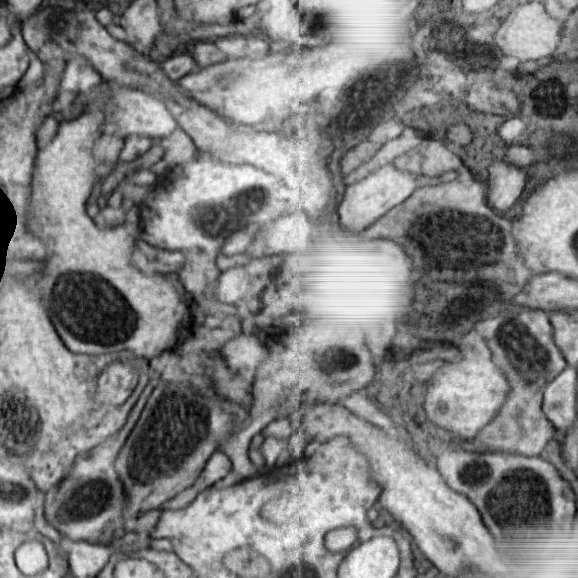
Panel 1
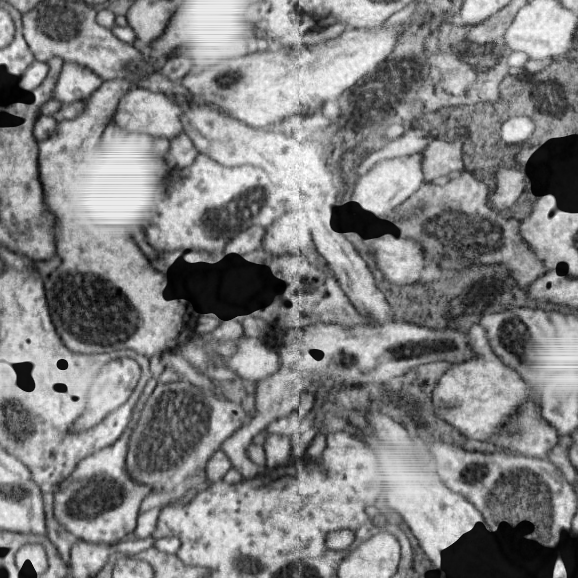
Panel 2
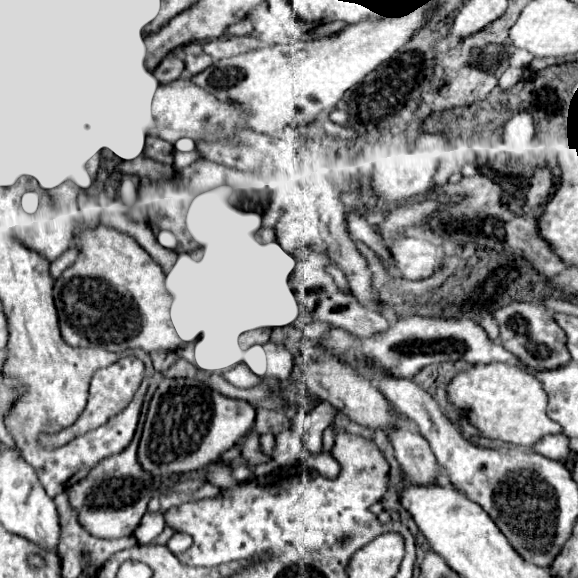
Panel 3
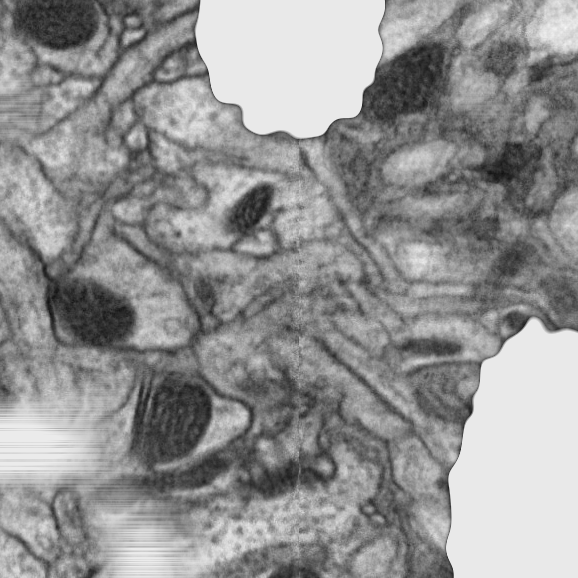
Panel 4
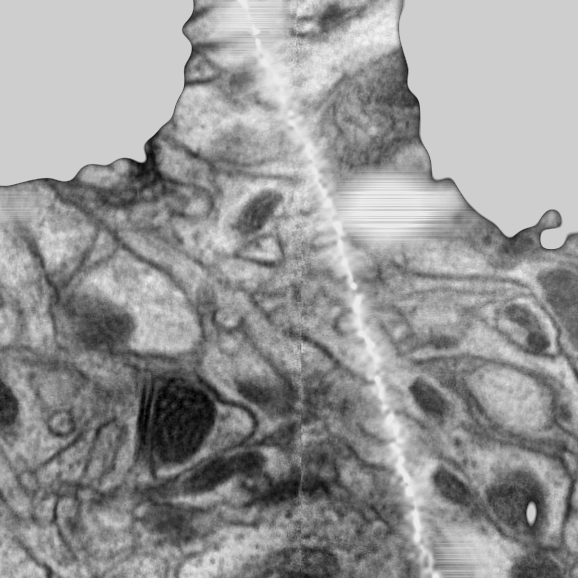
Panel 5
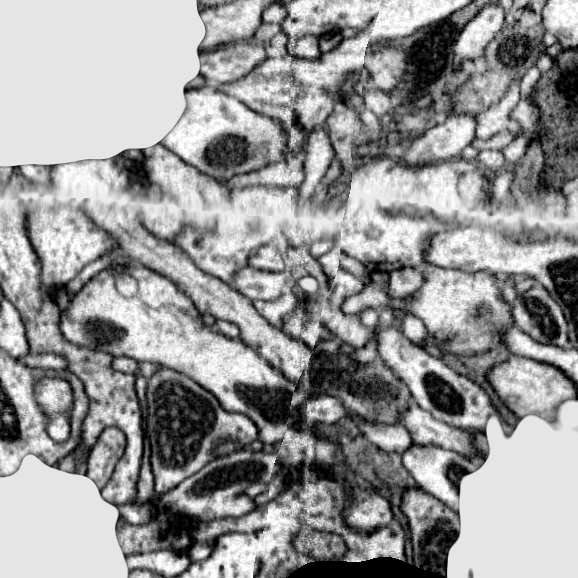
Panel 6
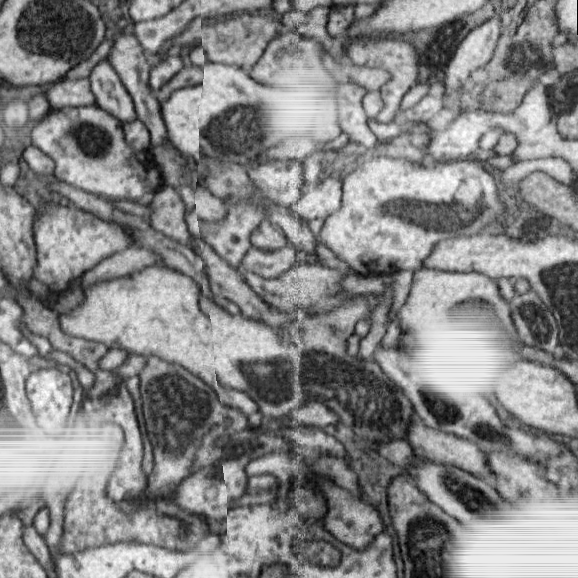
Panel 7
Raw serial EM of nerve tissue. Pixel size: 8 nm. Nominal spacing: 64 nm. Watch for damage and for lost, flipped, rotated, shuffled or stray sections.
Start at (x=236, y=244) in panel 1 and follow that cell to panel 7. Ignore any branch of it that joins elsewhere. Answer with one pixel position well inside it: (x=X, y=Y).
(x=266, y=236)

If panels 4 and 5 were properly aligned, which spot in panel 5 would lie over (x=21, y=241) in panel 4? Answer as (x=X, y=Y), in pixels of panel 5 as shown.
(x=23, y=247)

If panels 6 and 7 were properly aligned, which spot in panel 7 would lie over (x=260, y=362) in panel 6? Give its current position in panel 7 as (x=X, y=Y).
(x=257, y=338)

